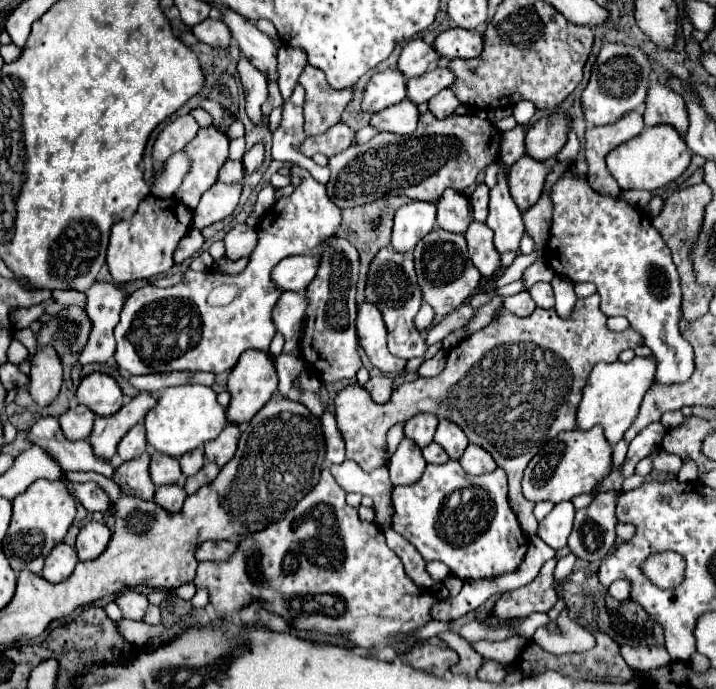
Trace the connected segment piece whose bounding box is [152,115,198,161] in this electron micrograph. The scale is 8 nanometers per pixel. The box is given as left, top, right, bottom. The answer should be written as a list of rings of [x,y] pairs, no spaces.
[[[182,115],[166,123],[152,147],[154,161],[164,161],[162,153],[176,153],[184,149],[186,143],[196,137],[196,131],[198,131],[198,123],[192,115]]]

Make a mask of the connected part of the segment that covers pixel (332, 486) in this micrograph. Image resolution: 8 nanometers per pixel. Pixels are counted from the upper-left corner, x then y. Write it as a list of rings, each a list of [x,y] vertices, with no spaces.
[[[328,469],[322,471],[318,485],[316,485],[304,499],[300,499],[300,501],[296,503],[296,507],[294,507],[284,519],[280,519],[278,523],[268,525],[268,527],[262,529],[262,531],[256,531],[256,533],[246,535],[246,537],[238,543],[236,553],[230,555],[226,561],[202,561],[202,563],[198,563],[198,571],[196,571],[194,583],[196,583],[196,587],[206,587],[206,589],[208,589],[208,593],[210,593],[210,603],[216,607],[216,615],[218,615],[218,617],[232,617],[232,613],[238,611],[240,607],[244,607],[244,603],[250,603],[252,599],[260,599],[260,603],[264,603],[264,607],[268,607],[268,611],[280,613],[280,615],[286,619],[286,623],[290,623],[290,625],[294,625],[294,627],[298,627],[298,629],[304,629],[304,631],[322,631],[322,633],[328,633],[328,635],[342,635],[346,641],[350,641],[350,645],[358,647],[360,653],[366,653],[368,649],[374,649],[374,647],[376,647],[376,649],[384,649],[384,647],[388,647],[388,645],[394,647],[396,653],[410,651],[408,647],[410,647],[412,643],[416,643],[416,641],[398,641],[396,635],[400,635],[400,633],[402,633],[402,635],[410,635],[410,633],[414,633],[416,629],[420,629],[420,627],[424,627],[426,623],[430,623],[430,621],[432,621],[432,613],[430,613],[430,611],[432,611],[432,605],[440,601],[434,593],[430,593],[430,589],[418,587],[418,585],[406,575],[400,557],[386,545],[386,539],[384,539],[382,529],[380,529],[376,523],[364,523],[364,521],[360,521],[356,507],[348,507],[348,503],[346,503],[346,491],[332,479],[332,475],[330,475]]]

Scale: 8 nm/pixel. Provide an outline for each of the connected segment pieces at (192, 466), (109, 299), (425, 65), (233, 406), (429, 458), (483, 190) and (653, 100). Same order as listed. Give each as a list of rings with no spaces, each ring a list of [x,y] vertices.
[[[194,449],[194,451],[186,453],[186,455],[182,455],[178,461],[180,461],[182,473],[186,477],[190,477],[190,475],[196,475],[202,469],[202,465],[204,465],[204,453],[202,453],[202,449]]]
[[[100,281],[86,291],[86,311],[92,319],[92,335],[78,357],[80,367],[90,363],[106,363],[114,355],[114,327],[118,325],[126,297],[128,293],[122,287]]]
[[[414,39],[410,41],[398,59],[398,71],[404,77],[418,77],[424,75],[426,71],[430,71],[436,65],[438,57],[432,45],[424,43],[422,39]]]
[[[244,351],[240,363],[236,363],[236,367],[228,377],[228,393],[230,393],[230,405],[226,407],[228,423],[240,425],[244,421],[250,421],[256,415],[256,411],[260,411],[260,407],[268,403],[276,387],[278,387],[278,375],[274,363],[268,363],[268,359],[260,355],[260,351]]]
[[[430,443],[428,447],[424,447],[422,455],[424,455],[426,463],[446,463],[448,461],[446,451],[438,443]]]
[[[478,183],[476,191],[470,197],[470,203],[472,203],[474,219],[476,221],[486,221],[486,215],[488,215],[488,187],[484,183]]]
[[[658,81],[652,83],[646,99],[646,113],[644,113],[646,127],[654,125],[672,125],[680,137],[686,137],[688,131],[688,111],[684,99],[678,93],[668,91],[668,87],[660,85]]]

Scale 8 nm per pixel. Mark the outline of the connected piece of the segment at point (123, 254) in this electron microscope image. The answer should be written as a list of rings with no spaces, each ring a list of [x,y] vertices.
[[[148,195],[140,205],[138,211],[124,221],[112,225],[110,245],[106,263],[110,267],[110,275],[118,283],[128,283],[134,279],[148,279],[156,277],[158,273],[168,273],[174,267],[174,251],[180,239],[192,227],[192,211],[176,197],[154,197]]]

